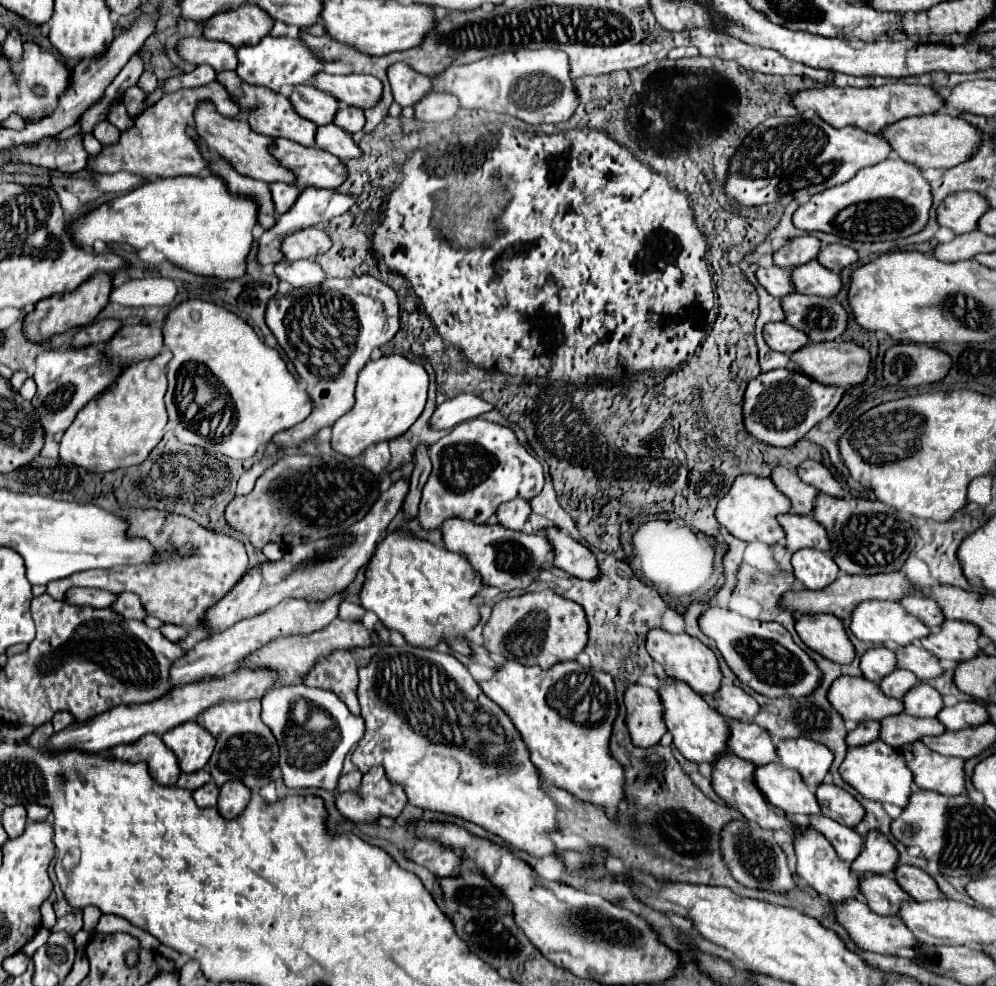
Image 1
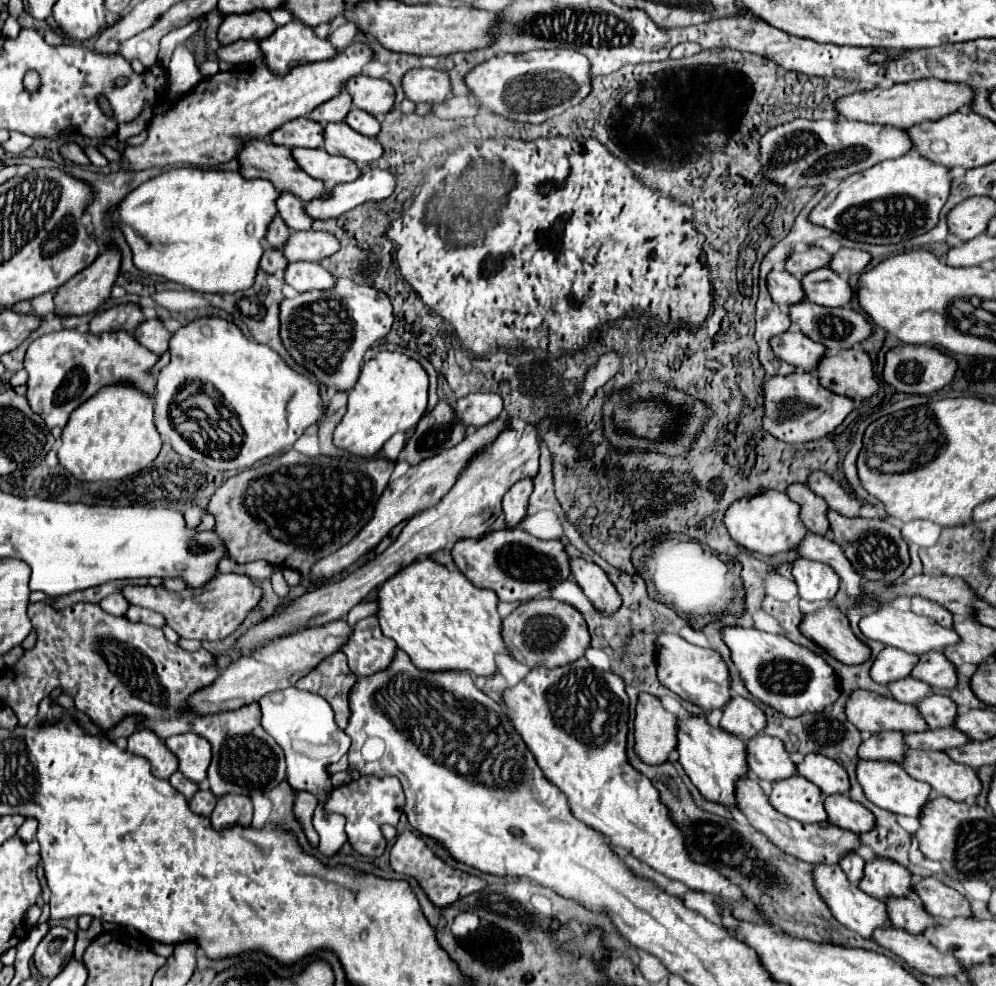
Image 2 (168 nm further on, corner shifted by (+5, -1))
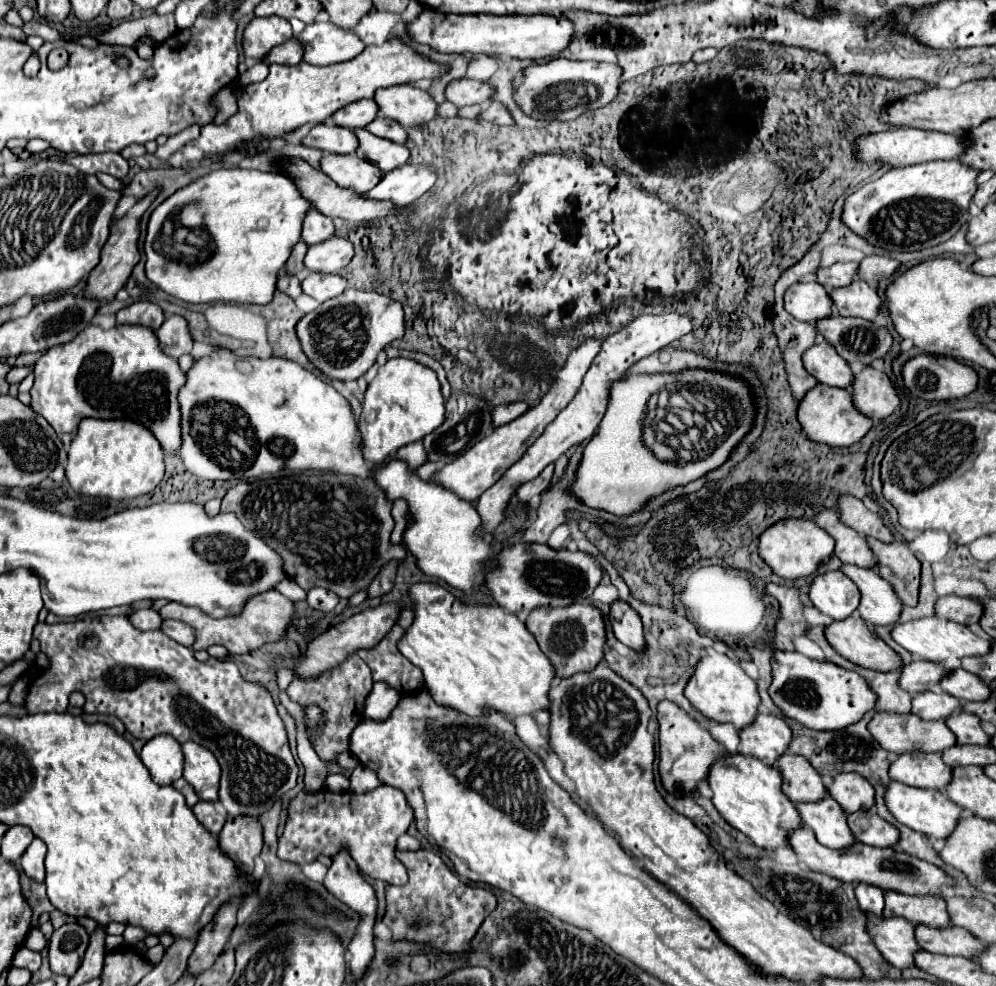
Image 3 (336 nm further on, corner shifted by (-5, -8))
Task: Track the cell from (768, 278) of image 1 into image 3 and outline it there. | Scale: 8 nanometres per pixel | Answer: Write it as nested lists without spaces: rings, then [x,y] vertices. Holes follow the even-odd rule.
[[[800,282],[788,288],[784,294],[784,308],[796,318],[806,322],[816,322],[830,316],[832,300],[828,292],[818,282]]]

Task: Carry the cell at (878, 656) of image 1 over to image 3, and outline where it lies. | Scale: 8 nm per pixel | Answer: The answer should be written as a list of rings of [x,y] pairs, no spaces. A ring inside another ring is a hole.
[[[912,660],[912,664],[904,664],[900,668],[900,688],[904,688],[910,694],[924,692],[936,686],[942,676],[944,672],[938,664],[926,660]]]

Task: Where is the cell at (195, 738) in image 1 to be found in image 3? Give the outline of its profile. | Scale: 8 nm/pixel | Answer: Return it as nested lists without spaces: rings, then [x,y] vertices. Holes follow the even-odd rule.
[[[184,742],[184,778],[194,786],[196,794],[202,800],[214,802],[218,798],[218,780],[220,780],[220,764],[208,752],[208,748],[196,742]]]

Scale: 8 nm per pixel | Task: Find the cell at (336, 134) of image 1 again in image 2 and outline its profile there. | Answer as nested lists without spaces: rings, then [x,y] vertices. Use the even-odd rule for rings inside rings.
[[[330,123],[326,125],[326,141],[324,149],[330,155],[342,155],[358,165],[372,163],[382,157],[382,145],[374,137],[366,137],[354,131],[348,123]]]

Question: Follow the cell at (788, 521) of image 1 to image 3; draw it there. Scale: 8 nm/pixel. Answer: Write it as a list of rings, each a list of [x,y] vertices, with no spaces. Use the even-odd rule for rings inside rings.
[[[842,564],[840,570],[848,574],[850,580],[860,590],[860,614],[868,622],[868,626],[894,626],[898,622],[902,604],[892,590],[892,586],[880,578],[880,574],[872,568],[860,568],[854,564]]]

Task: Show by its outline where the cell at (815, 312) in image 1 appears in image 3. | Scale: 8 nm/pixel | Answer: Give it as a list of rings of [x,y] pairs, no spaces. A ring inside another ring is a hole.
[[[828,316],[816,322],[816,330],[848,364],[860,362],[868,366],[876,358],[884,358],[892,346],[888,330],[874,330],[872,322],[862,318]]]

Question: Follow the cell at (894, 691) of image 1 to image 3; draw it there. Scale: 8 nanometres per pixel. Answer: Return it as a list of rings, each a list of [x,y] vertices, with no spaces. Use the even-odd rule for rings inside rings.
[[[942,690],[920,692],[912,698],[912,714],[924,720],[944,720],[956,708],[960,708],[960,700],[948,696]]]

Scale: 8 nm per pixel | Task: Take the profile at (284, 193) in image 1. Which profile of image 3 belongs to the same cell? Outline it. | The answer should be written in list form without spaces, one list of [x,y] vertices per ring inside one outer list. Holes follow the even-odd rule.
[[[316,208],[308,210],[308,216],[304,216],[304,224],[302,224],[302,240],[312,246],[312,244],[320,244],[324,240],[328,240],[330,236],[334,236],[334,224],[328,216],[320,214]]]

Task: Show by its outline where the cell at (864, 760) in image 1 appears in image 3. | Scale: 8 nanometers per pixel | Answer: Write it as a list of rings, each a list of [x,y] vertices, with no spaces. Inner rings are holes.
[[[890,782],[888,788],[886,788],[886,794],[884,794],[884,800],[886,800],[886,806],[888,810],[892,812],[892,816],[916,830],[916,832],[922,832],[926,836],[934,836],[934,838],[948,838],[956,824],[958,824],[958,818],[962,816],[962,808],[956,806],[942,790],[922,790],[922,788],[908,788],[908,784],[896,784],[896,782]]]

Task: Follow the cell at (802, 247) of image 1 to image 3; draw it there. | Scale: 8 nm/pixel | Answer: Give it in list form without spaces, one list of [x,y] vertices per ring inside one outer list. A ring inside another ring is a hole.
[[[846,262],[846,264],[832,264],[828,268],[818,268],[816,270],[816,280],[822,284],[826,290],[834,290],[840,286],[848,286],[854,276],[856,276],[856,262]]]

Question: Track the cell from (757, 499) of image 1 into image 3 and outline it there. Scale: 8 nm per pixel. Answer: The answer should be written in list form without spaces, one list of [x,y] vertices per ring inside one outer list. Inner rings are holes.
[[[782,520],[780,524],[772,524],[760,534],[758,554],[760,558],[782,578],[796,580],[816,572],[816,568],[830,558],[834,550],[834,540],[828,532],[816,526],[812,520]]]

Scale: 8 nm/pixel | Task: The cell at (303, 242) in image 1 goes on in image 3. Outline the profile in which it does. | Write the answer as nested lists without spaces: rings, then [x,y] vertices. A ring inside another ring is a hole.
[[[328,238],[326,242],[314,244],[308,248],[306,258],[304,258],[304,266],[310,272],[330,272],[330,274],[338,274],[340,268],[344,268],[354,256],[354,248],[348,240],[344,238]]]

